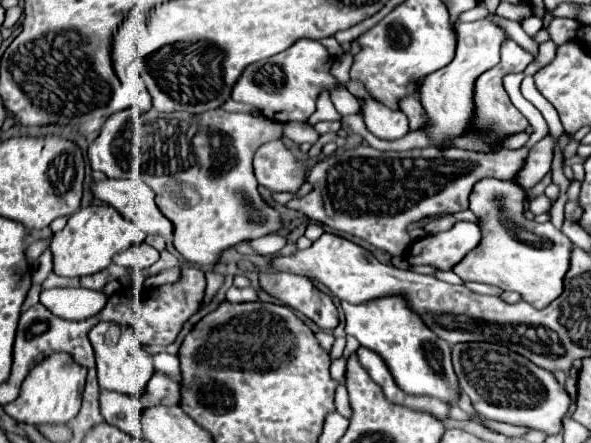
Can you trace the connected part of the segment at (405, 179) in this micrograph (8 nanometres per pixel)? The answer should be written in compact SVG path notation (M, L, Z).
M508 74L504 78L504 88L512 104L522 114L526 114L530 122L536 120L536 126L532 128L532 134L522 146L522 150L498 150L488 154L460 148L380 152L370 146L358 146L354 150L336 152L318 162L308 176L312 192L302 198L294 198L288 206L340 232L348 232L362 240L368 240L370 244L390 252L392 256L404 256L410 248L406 234L406 226L410 222L420 220L424 216L442 216L468 210L468 194L478 180L514 180L522 170L522 164L526 164L526 156L532 144L544 138L544 134L548 132L548 124L542 114L520 92L522 78L522 74Z

